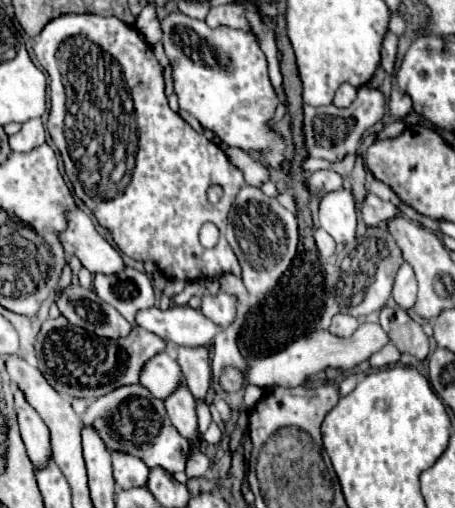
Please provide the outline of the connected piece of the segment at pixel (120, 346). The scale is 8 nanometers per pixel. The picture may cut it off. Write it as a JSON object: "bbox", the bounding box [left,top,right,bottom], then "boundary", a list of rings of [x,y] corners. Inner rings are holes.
{"bbox":[35,318,167,400],"boundary":[[[47,318],[41,324],[35,342],[41,374],[61,396],[71,400],[73,398],[95,400],[119,386],[137,384],[143,366],[155,354],[163,352],[165,346],[167,346],[165,340],[161,340],[151,332],[145,332],[139,326],[133,326],[133,332],[127,338],[109,340],[109,338],[93,336],[91,332],[71,326],[65,320],[59,320],[59,326],[55,326],[55,320],[51,318]]]}

